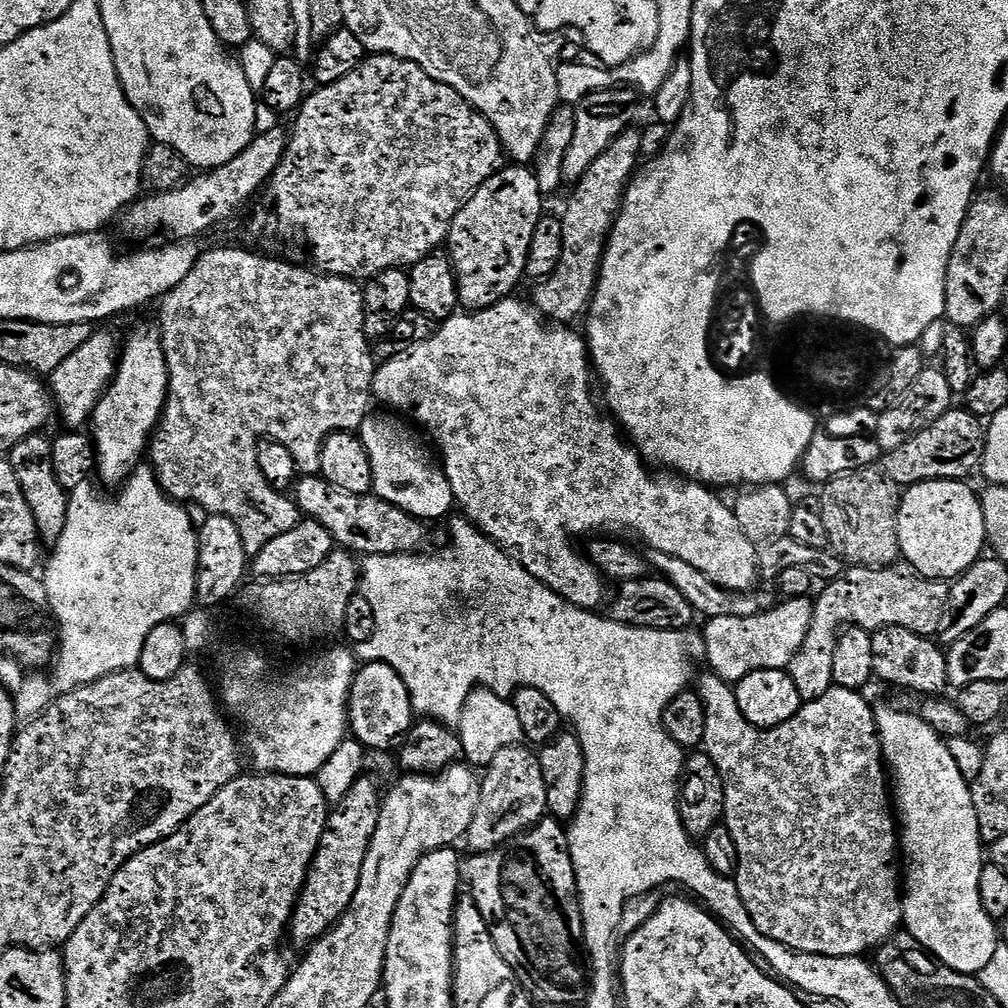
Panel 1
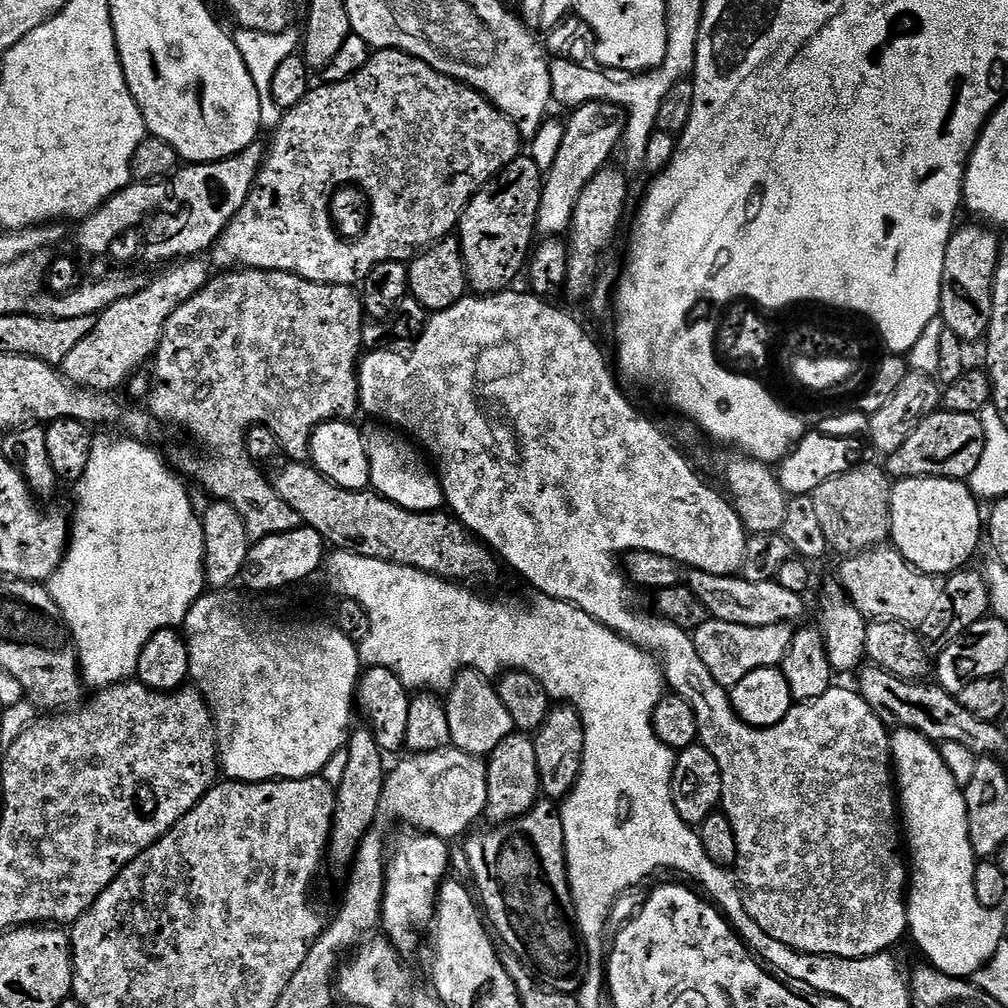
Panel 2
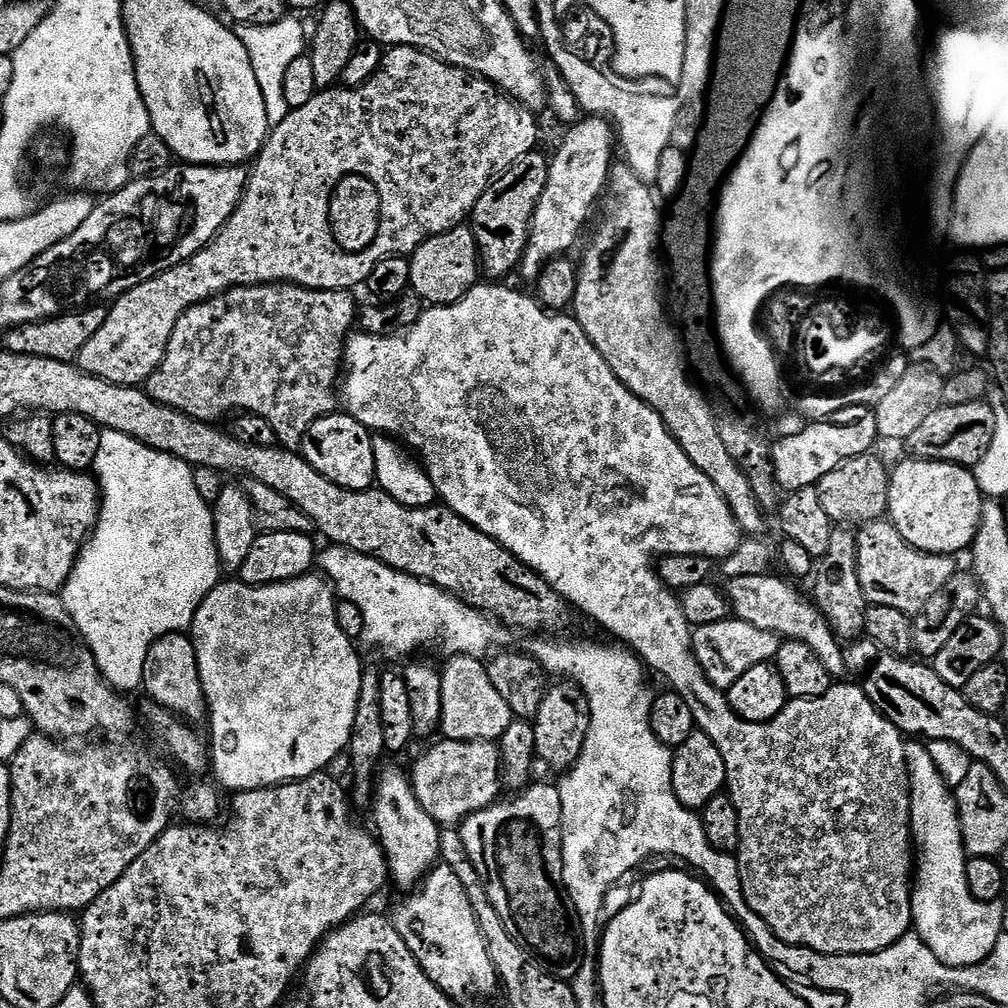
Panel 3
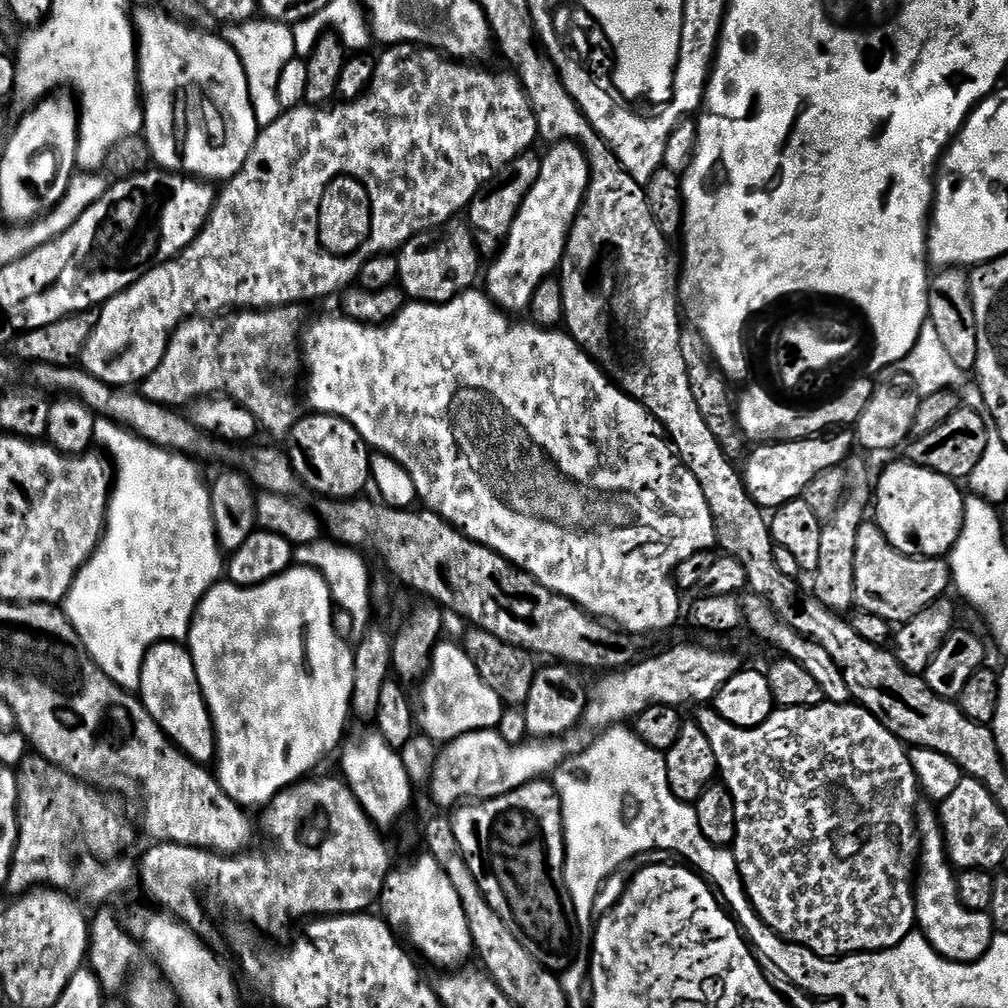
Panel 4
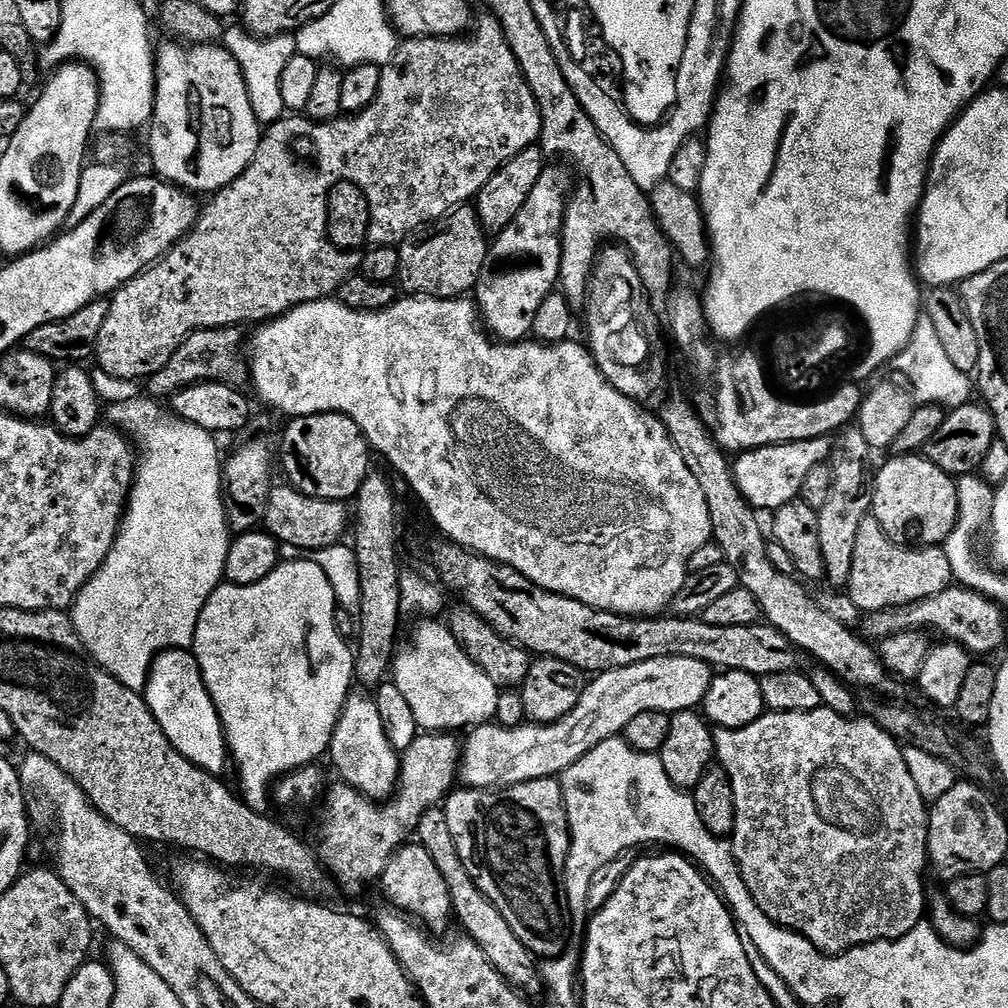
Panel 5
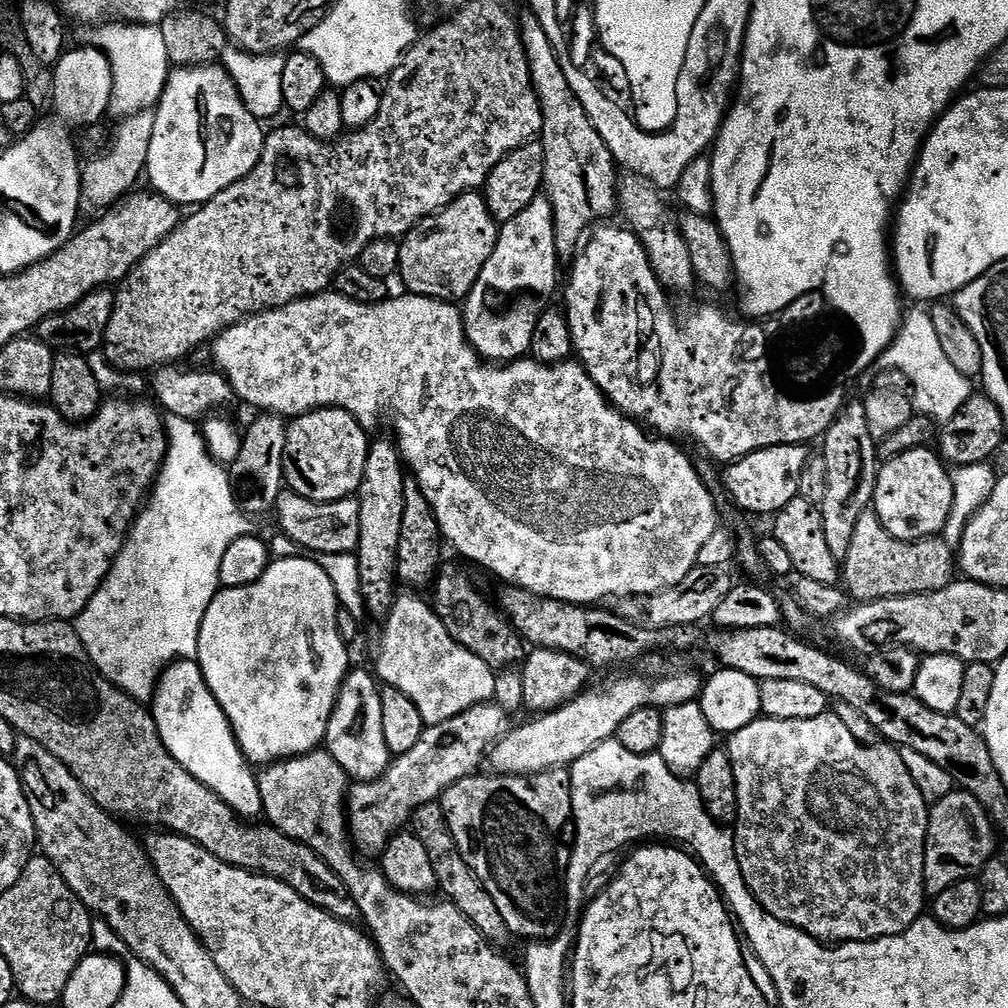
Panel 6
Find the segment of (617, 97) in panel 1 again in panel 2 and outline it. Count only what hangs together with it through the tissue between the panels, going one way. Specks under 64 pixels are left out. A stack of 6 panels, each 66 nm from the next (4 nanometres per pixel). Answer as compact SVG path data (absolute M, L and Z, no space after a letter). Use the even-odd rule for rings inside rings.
M590 101L575 109L569 116L572 117L566 120L565 140L554 158L554 166L547 169L540 190L536 226L541 233L544 232L545 237L567 233L568 225L572 223L574 206L578 202L578 194L582 194L582 190L586 190L586 182L590 182L590 178L594 178L594 174L598 174L598 170L611 161L608 159L611 158L616 144L618 148L625 133L625 113L612 102Z

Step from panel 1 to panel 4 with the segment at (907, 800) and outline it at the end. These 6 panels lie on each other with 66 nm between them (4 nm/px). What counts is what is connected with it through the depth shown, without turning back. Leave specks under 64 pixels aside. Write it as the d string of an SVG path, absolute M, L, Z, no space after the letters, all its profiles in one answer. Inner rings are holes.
M921 807L916 821L920 833L918 875L914 880L916 893L916 922L919 931L947 960L969 964L981 960L992 945L994 929L988 912L970 910L958 898L957 873L948 858L948 845L944 843L944 827L940 824L937 809Z

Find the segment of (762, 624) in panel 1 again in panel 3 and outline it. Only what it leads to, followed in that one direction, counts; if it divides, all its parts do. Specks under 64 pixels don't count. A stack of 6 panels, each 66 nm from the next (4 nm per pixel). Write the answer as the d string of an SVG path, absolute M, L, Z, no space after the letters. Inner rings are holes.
M729 618L695 629L692 634L691 652L695 654L709 683L716 689L727 692L747 670L771 663L775 659L779 645L779 641L771 632L758 631L749 623Z

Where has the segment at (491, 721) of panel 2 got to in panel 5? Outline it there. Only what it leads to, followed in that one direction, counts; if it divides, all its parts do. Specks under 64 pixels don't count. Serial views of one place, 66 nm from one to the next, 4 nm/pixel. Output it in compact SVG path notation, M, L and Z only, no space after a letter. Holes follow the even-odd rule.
M428 618L417 624L412 644L395 653L390 669L391 679L414 714L417 729L452 732L455 728L471 730L489 723L498 710L501 689L464 653L452 631L439 619Z

